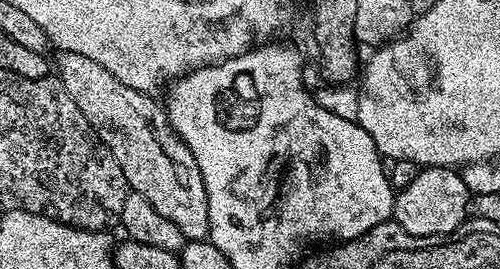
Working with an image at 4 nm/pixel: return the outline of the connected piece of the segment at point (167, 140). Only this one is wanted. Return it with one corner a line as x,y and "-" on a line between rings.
57,50
55,58
55,77
67,88
67,96
75,100
79,112
87,116
87,124
99,136
99,140
109,149
111,156
123,168
123,176
127,180
130,191
145,197
155,209
160,212
171,224
179,227
186,240
199,242
209,237
209,196
203,184
203,172
199,172
199,164
195,164
195,156
191,156
191,148
175,132
169,122
169,111
161,106
146,91
136,90
123,80
119,80
103,64
91,60
91,56
79,56
79,52

